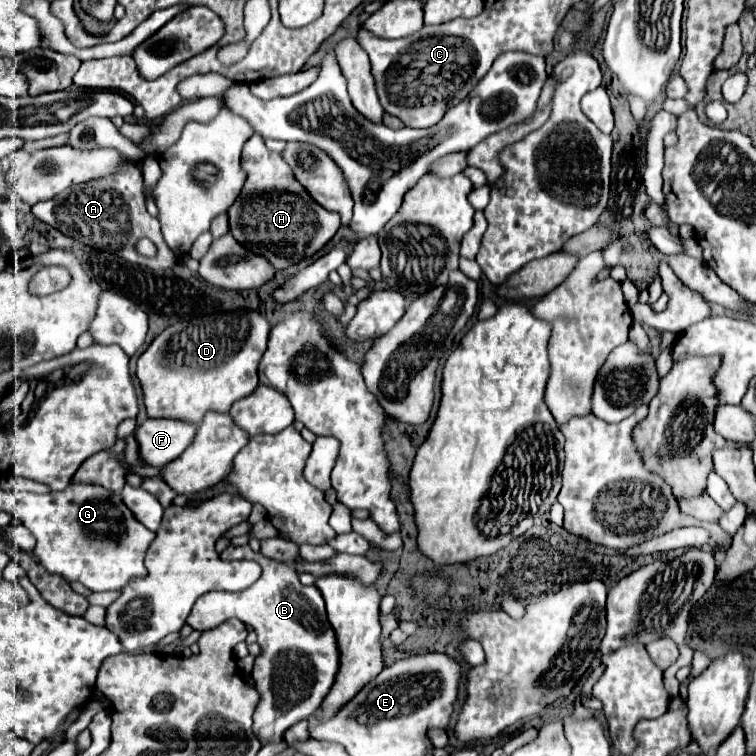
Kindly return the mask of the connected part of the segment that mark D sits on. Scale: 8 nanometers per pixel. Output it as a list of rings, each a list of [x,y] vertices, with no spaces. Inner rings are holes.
[[[224,312],[192,322],[182,322],[166,328],[148,350],[136,362],[136,378],[142,388],[142,398],[148,418],[178,418],[190,420],[190,424],[200,424],[208,410],[228,412],[230,406],[252,394],[258,386],[258,362],[266,352],[270,326],[266,318],[258,312]]]

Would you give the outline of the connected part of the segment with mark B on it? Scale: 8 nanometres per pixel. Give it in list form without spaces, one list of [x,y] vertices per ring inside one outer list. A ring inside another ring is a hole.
[[[230,544],[220,558],[254,560],[262,566],[262,576],[242,592],[208,592],[200,596],[186,622],[194,630],[206,630],[216,628],[224,620],[238,618],[254,628],[262,648],[252,670],[252,678],[260,694],[260,702],[254,712],[254,734],[262,744],[280,742],[282,734],[292,724],[312,716],[320,708],[338,672],[338,648],[334,630],[326,618],[324,598],[316,586],[300,584],[294,566],[256,554],[248,544]]]

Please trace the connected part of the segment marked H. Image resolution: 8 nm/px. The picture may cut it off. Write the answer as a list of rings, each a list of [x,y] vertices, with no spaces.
[[[254,134],[244,144],[242,168],[246,172],[246,184],[242,196],[228,210],[230,234],[254,254],[268,258],[276,270],[314,256],[338,232],[340,216],[324,210],[310,198],[282,156],[264,146],[262,136]]]

